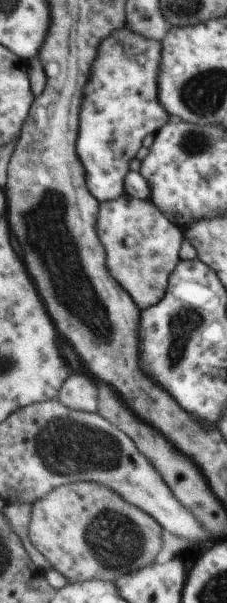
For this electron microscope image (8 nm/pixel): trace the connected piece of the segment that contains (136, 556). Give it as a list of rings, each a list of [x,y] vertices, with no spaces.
[[[74,482],[71,484],[61,485],[58,488],[52,489],[46,496],[42,496],[38,500],[30,503],[29,526],[27,529],[27,536],[32,542],[32,545],[48,560],[51,569],[61,573],[69,583],[83,582],[86,580],[108,580],[114,581],[125,573],[135,572],[137,569],[145,568],[147,565],[155,564],[160,561],[160,553],[164,553],[164,526],[160,525],[151,515],[144,513],[143,510],[136,506],[125,502],[113,490],[109,490],[104,486],[92,482]]]

